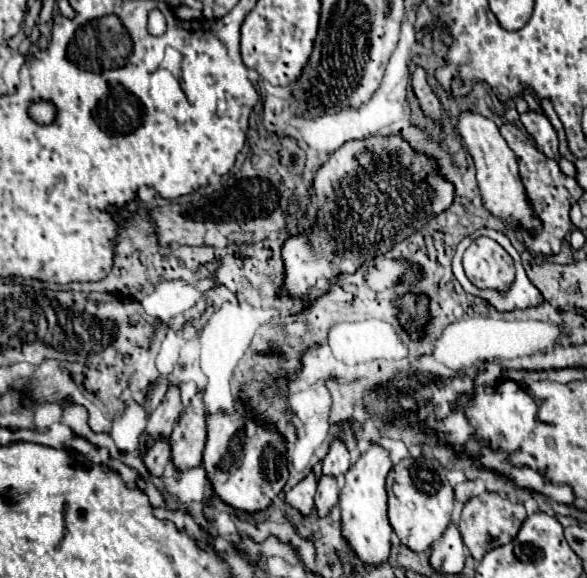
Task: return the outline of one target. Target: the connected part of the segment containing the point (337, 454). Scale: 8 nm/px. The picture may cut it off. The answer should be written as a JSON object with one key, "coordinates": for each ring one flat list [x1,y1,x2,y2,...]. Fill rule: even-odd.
{"coordinates":[[334,440,332,446,330,446,328,456,322,462,322,466,324,466,326,476,342,480,346,476,346,472,350,470,350,466,352,466,352,460,350,460,350,454,348,454,346,446,342,442]]}

